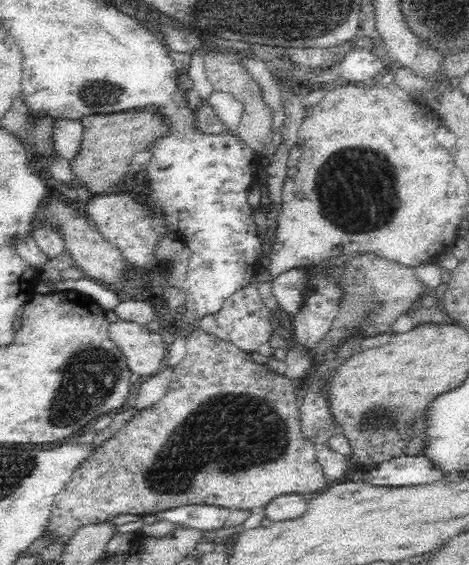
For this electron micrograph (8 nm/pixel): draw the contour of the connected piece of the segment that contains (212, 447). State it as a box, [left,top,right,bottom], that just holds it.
[45,329,329,542]

